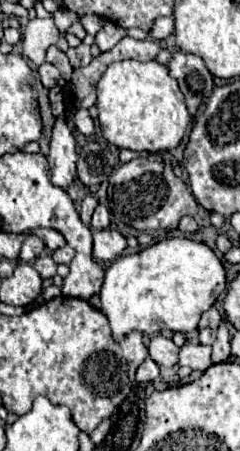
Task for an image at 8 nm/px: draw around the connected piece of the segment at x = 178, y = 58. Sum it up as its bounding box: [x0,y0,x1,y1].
[168,52,214,114]

